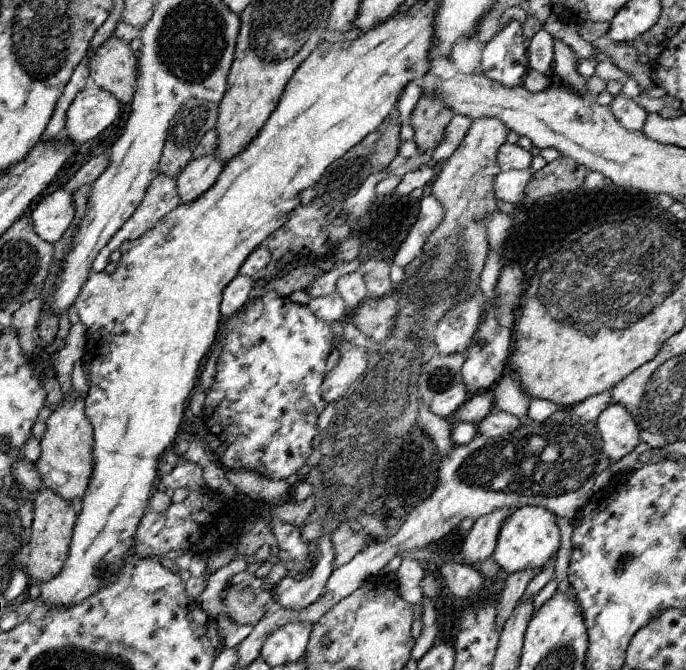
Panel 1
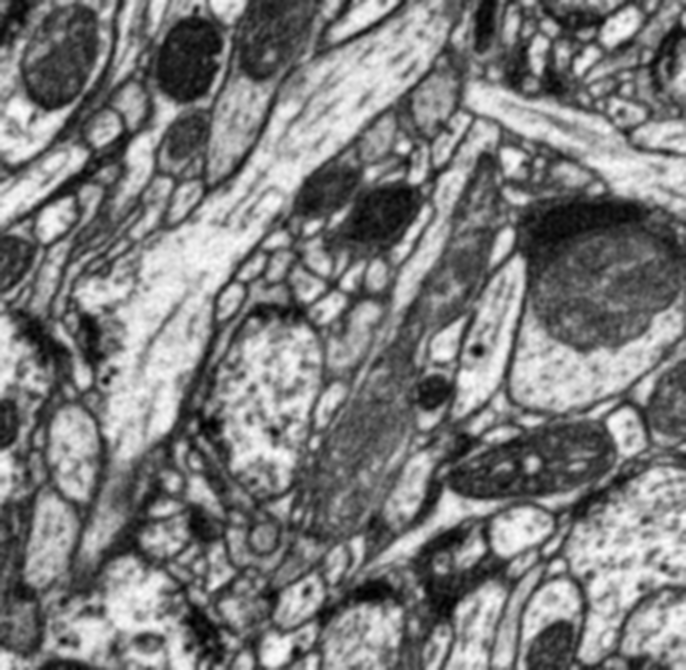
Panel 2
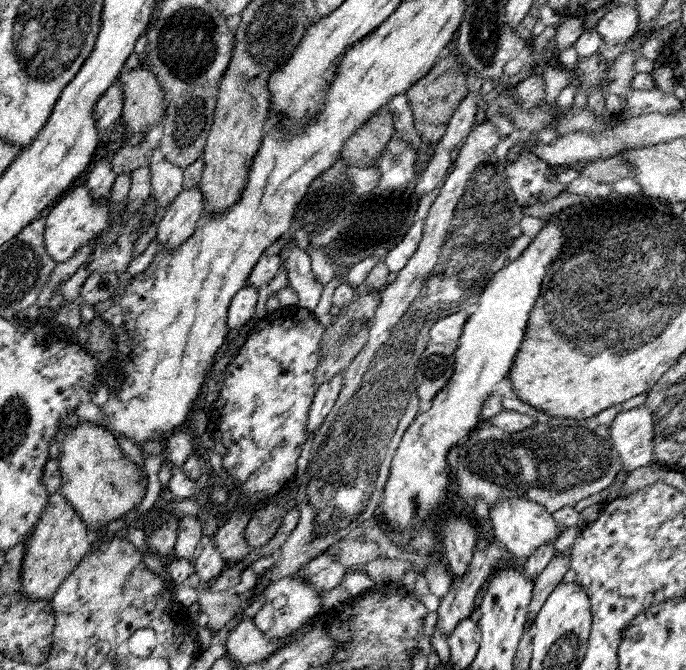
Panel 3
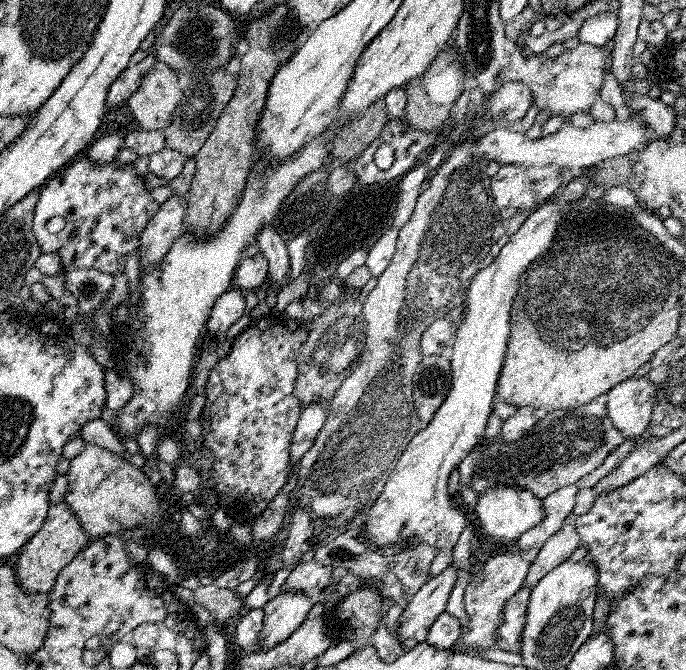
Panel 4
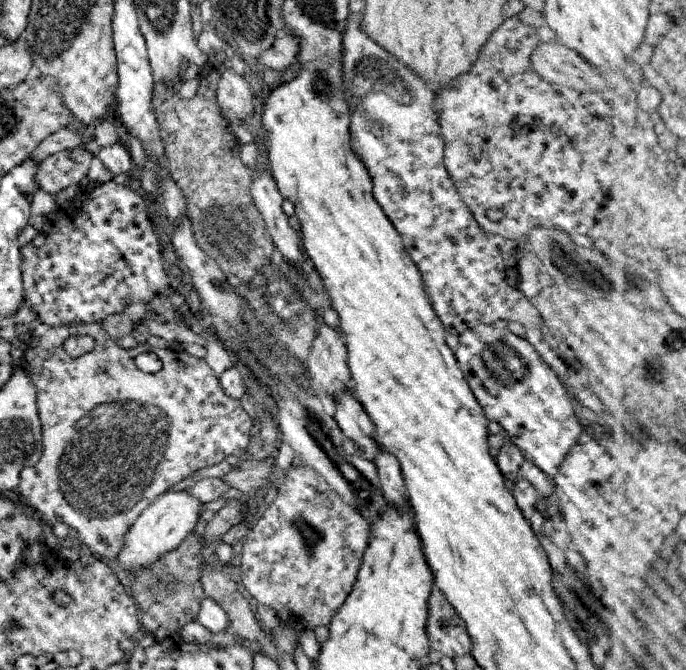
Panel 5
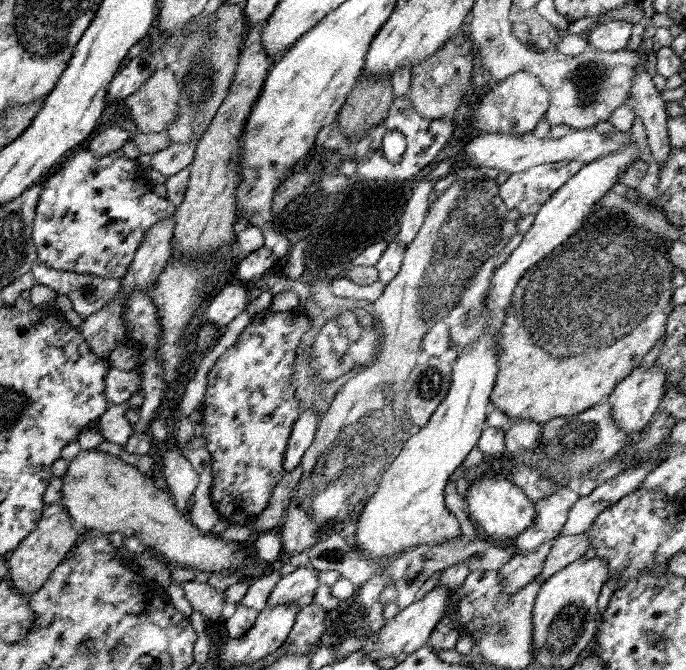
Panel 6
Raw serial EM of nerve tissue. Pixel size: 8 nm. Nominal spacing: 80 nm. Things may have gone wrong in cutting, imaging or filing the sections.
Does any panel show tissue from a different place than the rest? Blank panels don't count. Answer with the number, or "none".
5

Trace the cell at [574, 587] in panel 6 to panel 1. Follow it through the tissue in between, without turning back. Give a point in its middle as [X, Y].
[556, 644]

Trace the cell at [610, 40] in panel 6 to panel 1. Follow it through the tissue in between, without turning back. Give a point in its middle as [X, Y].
[635, 19]

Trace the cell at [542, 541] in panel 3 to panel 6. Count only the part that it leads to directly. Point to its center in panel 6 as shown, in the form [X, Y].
[504, 511]

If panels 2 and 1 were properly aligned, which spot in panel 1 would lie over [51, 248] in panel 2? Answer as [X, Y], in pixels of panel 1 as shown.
[54, 248]

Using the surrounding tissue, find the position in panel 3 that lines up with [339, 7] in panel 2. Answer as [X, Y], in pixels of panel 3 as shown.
[339, 8]

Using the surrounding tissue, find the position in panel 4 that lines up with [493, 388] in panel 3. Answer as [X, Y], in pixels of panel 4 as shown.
[493, 395]

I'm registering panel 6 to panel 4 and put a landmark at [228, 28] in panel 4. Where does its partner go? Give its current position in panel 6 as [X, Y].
[224, 23]

